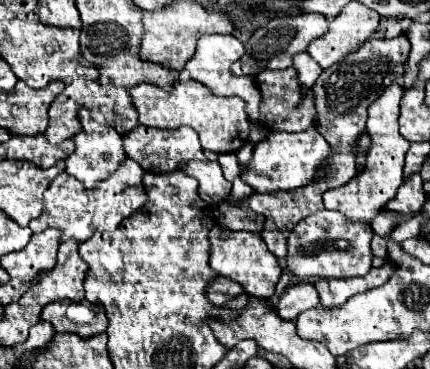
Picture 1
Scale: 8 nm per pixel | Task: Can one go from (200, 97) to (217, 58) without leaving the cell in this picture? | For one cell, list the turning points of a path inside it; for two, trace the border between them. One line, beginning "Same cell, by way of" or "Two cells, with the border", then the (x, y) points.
Two cells, with the border (186, 76), (195, 80), (195, 82), (203, 84), (204, 87), (207, 87), (217, 96), (242, 98), (246, 104), (245, 110), (247, 111), (250, 123)

